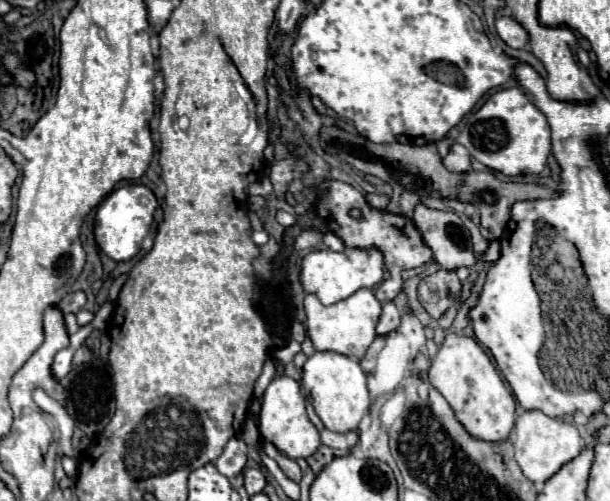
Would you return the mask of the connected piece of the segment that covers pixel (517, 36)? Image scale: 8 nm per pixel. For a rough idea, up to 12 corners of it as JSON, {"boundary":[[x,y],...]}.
{"boundary":[[513,19],[495,21],[499,37],[513,49],[529,45],[529,33]]}

